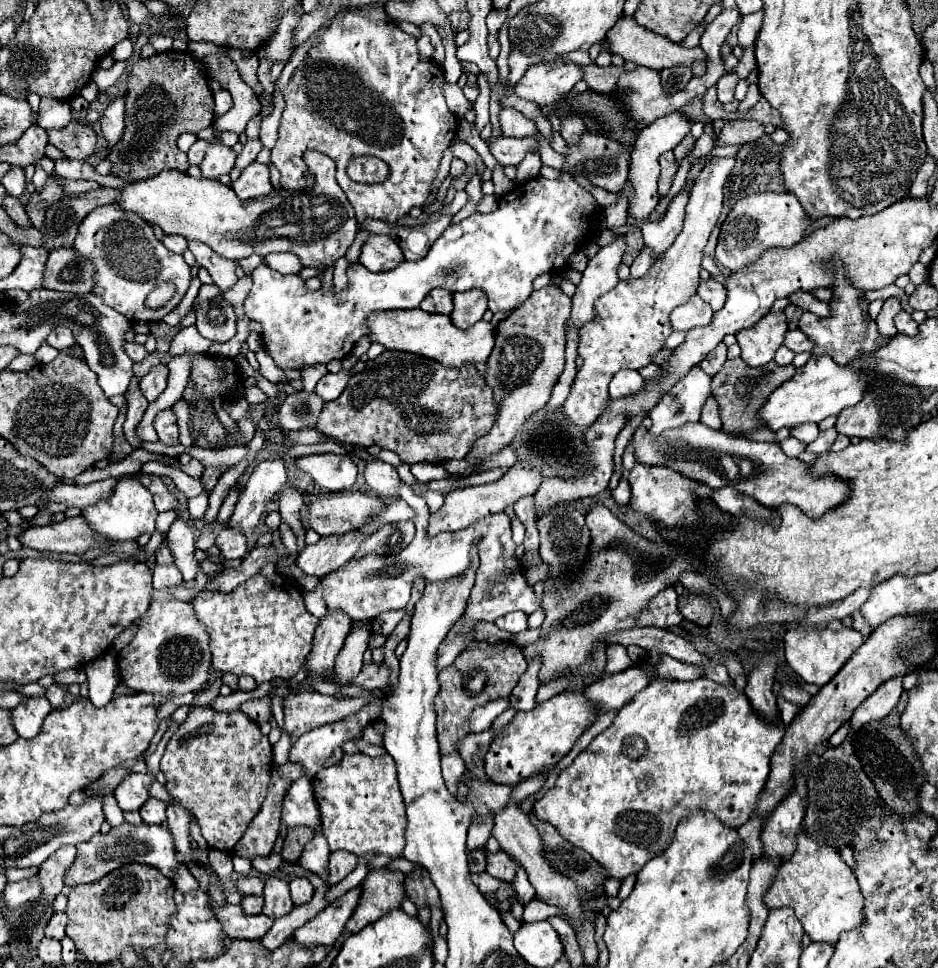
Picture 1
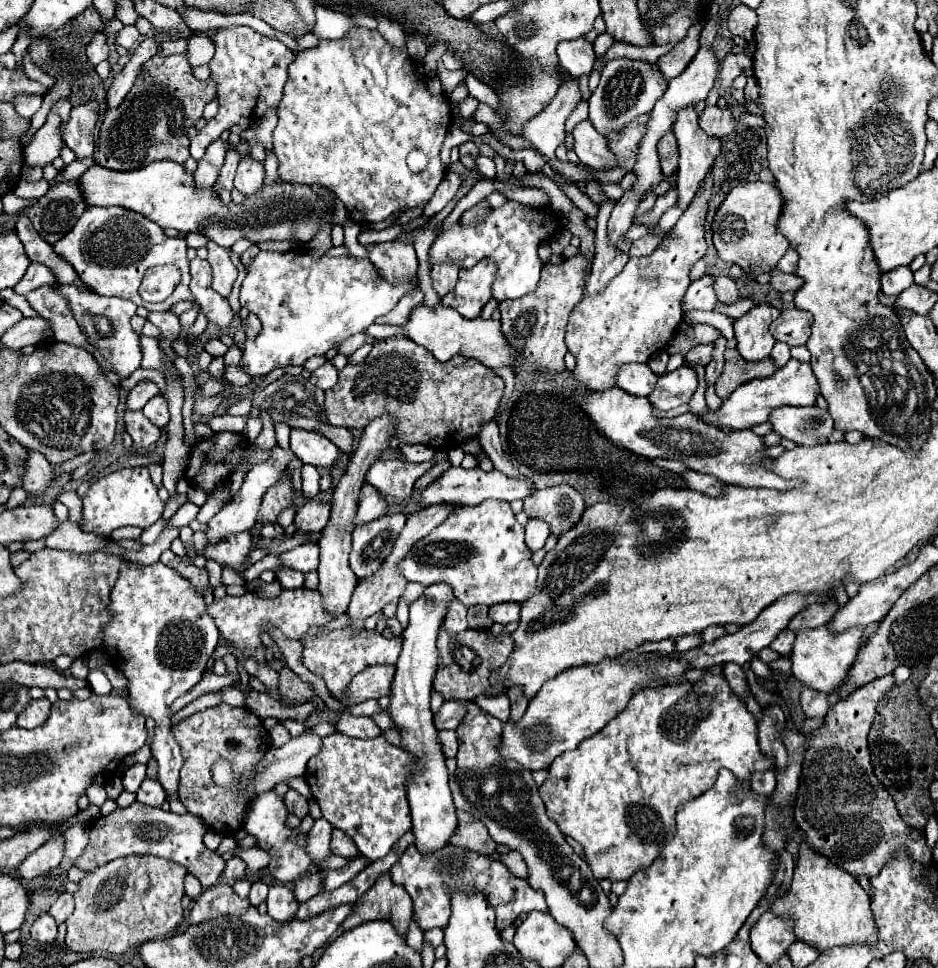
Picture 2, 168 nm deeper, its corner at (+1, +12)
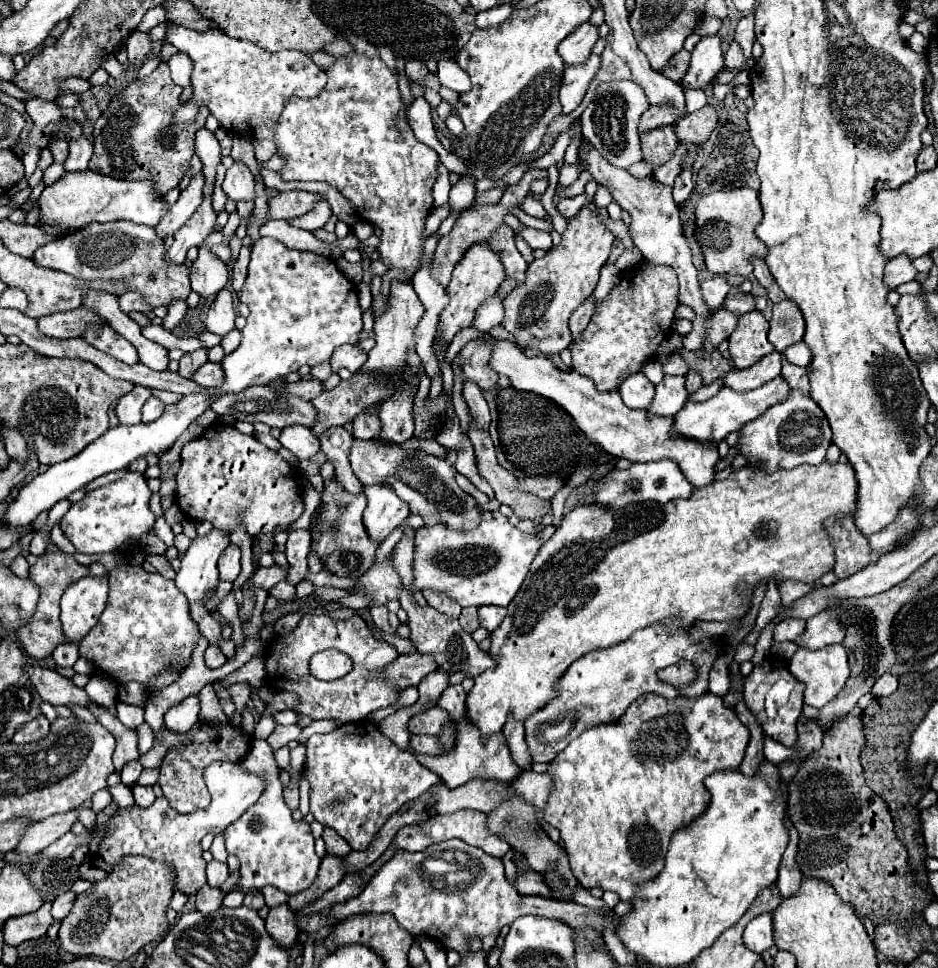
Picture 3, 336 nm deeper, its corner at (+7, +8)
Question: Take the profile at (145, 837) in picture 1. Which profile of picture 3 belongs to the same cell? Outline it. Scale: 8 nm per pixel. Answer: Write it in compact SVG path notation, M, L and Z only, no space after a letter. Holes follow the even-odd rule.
M217 761L209 769L205 769L205 781L211 783L211 803L207 809L199 809L189 815L181 815L173 811L165 797L155 799L151 807L127 807L119 809L119 813L109 821L109 827L89 843L89 853L95 857L95 867L103 871L113 871L117 863L125 855L143 855L149 859L165 861L173 867L173 887L185 895L195 895L201 885L207 883L205 879L205 861L201 857L201 839L207 833L223 833L225 827L237 821L243 811L247 811L261 795L263 783L257 775L249 775L241 771L237 763Z

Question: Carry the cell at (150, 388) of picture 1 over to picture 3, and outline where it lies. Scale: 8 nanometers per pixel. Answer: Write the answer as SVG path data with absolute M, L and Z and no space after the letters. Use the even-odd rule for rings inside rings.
M135 385L133 391L129 391L127 395L123 395L119 399L119 403L115 405L115 415L119 419L121 425L135 425L141 421L141 407L143 403L151 397L149 389Z

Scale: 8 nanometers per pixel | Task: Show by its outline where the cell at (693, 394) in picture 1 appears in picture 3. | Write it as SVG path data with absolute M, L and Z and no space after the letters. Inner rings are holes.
M665 377L655 389L655 399L649 407L651 415L675 417L689 397L685 389L685 377Z

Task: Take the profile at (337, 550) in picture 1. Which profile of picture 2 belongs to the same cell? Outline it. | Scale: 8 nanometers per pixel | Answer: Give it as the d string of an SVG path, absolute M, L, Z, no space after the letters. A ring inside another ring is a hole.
M305 543L305 545L299 545L299 547L279 555L279 559L283 561L283 567L307 573L307 571L317 569L317 565L319 565L319 547L317 547L317 543Z

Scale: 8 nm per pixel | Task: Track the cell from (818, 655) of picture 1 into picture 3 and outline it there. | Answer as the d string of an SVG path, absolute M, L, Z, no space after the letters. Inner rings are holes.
M841 643L839 645L829 645L825 649L817 649L817 651L801 647L793 655L793 659L789 661L789 671L791 671L791 675L795 679L805 683L805 705L821 709L831 699L835 699L843 691L843 687L847 683L847 677L849 677L847 651L845 651L845 647L841 647Z

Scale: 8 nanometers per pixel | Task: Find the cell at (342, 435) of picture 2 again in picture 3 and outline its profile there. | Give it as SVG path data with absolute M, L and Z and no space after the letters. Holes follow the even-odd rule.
M355 439L349 459L351 459L353 473L363 485L387 483L397 493L397 497L411 507L411 515L423 517L425 527L433 527L441 523L451 529L469 531L475 529L481 521L481 509L477 501L469 493L465 493L455 481L457 475L455 465L441 457L429 455L421 449L405 449L403 445L397 443L385 443L381 439L371 439L371 441ZM451 497L459 499L455 507L447 505Z

